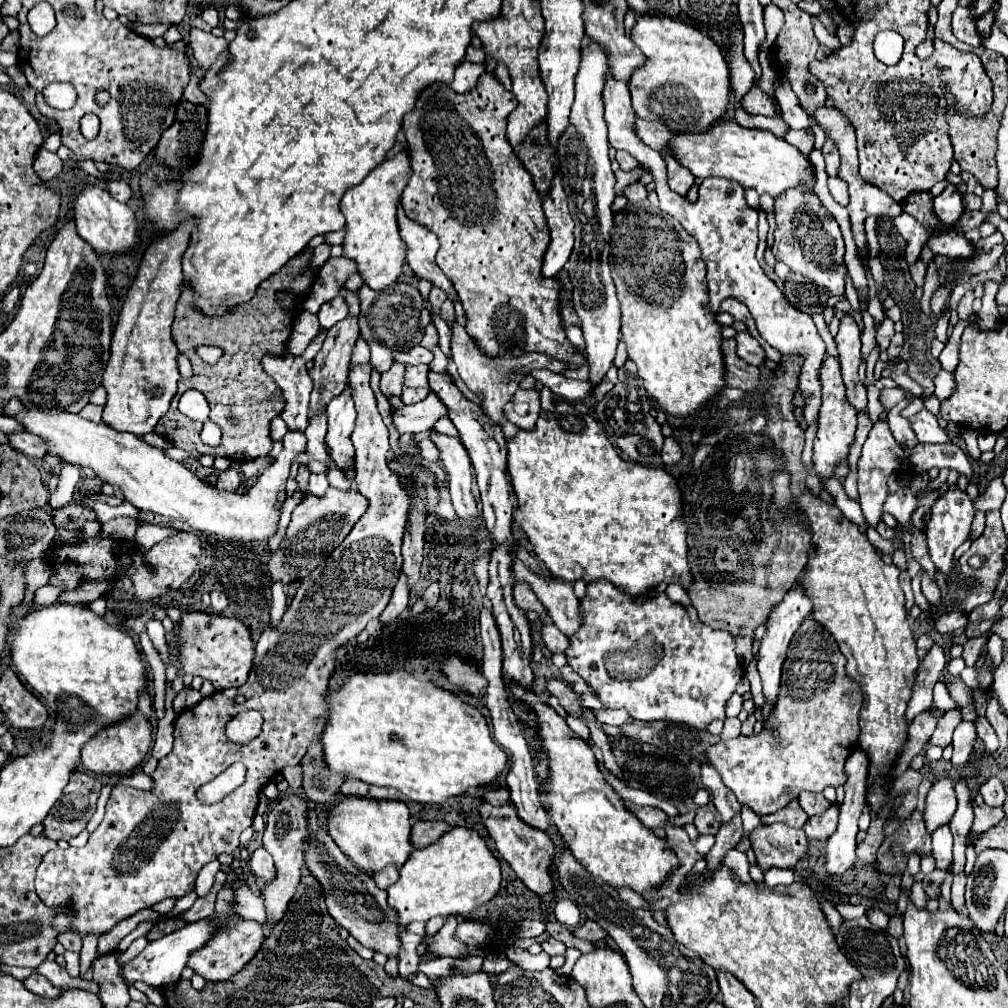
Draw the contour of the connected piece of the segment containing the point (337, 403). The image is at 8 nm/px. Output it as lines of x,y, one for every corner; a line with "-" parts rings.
346,388
342,394
332,398
328,404
328,434
326,442
330,446
330,454
334,464
344,470
354,458
354,446
350,442
350,434
354,430
356,420
356,408
352,390

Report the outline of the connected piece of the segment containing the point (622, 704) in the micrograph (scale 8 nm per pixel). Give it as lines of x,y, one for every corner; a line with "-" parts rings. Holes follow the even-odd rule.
592,582
588,584
586,598
582,600
584,620
580,630
570,636
570,650
566,652
570,666
598,692
602,704
608,708
626,708
628,714
636,720
668,720
682,722
706,730
712,720
726,718
726,702
736,692
736,684
740,682
744,670
734,652
734,640
726,630
712,630
706,624
692,624
688,612
682,604
672,602
666,594
658,594
646,604
638,606
632,596
622,594
612,582
-
652,636
652,644
660,650
660,658
656,664
648,664
648,668
634,662
634,668
628,668
628,660
640,660
646,652
638,650
640,640

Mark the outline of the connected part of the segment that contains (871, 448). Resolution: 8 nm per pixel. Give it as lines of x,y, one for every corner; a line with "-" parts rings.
878,418
862,446
862,456
858,460
858,492
860,492
860,506
864,512
864,518
870,526
876,526
878,520
882,518
882,504
888,496
888,478
894,474
894,470
898,470
898,466
902,464
904,458
904,448
894,440
888,420

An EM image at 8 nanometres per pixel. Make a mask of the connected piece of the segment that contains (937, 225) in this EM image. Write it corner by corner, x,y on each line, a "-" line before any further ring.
926,192
926,194
910,194
902,202
902,210
906,214
914,216
932,236
938,236
938,234
946,232
946,226
942,222
938,222
938,218
934,218
932,200
934,200
934,196
930,192

